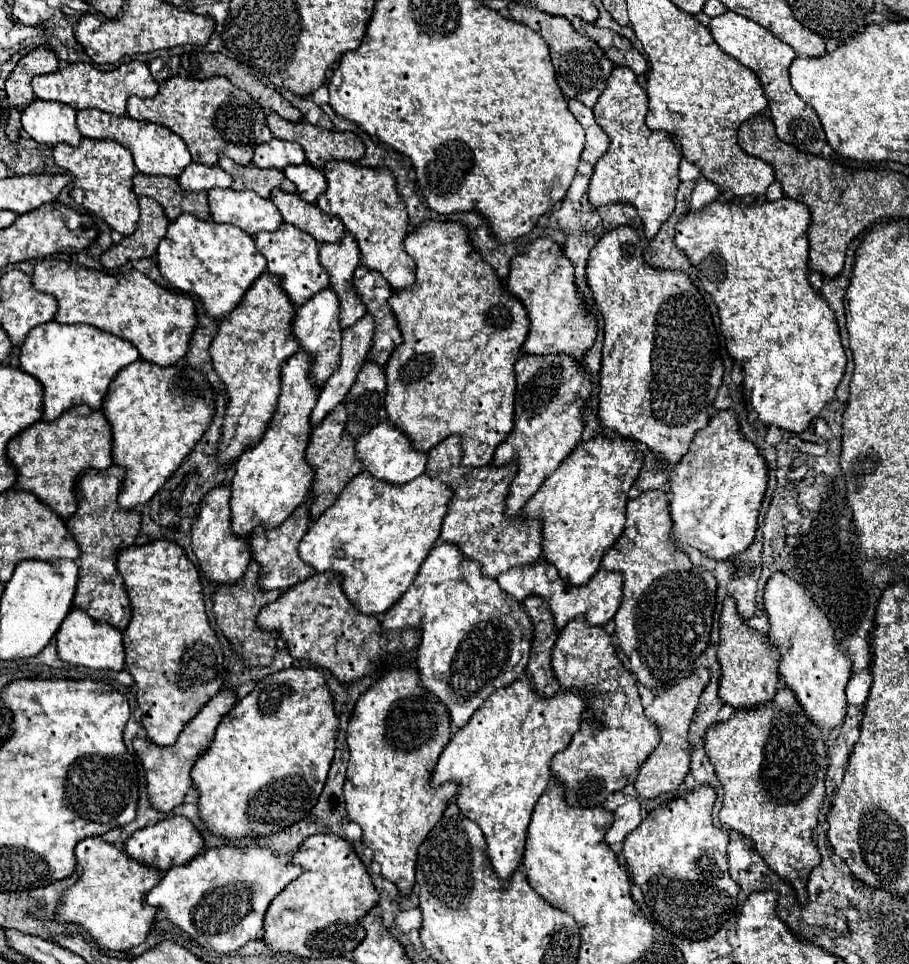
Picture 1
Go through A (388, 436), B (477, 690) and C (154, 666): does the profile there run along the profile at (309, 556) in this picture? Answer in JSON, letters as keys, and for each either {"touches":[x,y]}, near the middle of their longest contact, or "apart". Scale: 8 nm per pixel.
{"A":{"touches":[389,481]},"B":{"touches":[412,580]},"C":"apart"}

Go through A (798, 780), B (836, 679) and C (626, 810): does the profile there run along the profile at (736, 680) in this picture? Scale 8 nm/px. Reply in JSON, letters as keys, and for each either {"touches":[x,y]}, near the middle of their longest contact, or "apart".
{"A":{"touches":[760,703]},"B":{"touches":[779,656]},"C":"apart"}

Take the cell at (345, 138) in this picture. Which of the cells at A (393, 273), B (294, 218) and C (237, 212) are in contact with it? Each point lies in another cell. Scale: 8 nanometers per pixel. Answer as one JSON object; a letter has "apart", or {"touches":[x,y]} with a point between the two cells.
{"A":{"touches":[339,159]},"B":"apart","C":"apart"}

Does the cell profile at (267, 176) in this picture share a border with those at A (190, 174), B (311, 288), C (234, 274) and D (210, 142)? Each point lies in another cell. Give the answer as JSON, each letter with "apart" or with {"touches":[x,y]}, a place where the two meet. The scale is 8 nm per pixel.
{"A":{"touches":[227,173]},"B":"apart","C":"apart","D":{"touches":[231,159]}}

